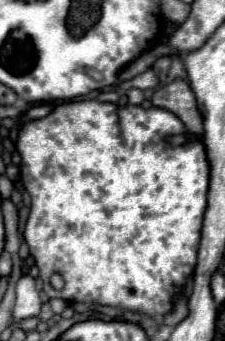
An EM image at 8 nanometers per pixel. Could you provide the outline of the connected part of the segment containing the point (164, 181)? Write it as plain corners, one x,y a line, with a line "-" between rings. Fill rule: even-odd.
75,100
75,102
65,102
59,104
49,116
39,118
39,120
29,120
21,126
19,136
17,136
17,152
21,156
19,164
20,181
29,196
31,196
31,210
29,210
29,218
25,224
25,232
23,238
29,246
31,256
35,258
37,266
39,266
39,276
43,280
43,290
49,298
63,298
69,302
99,302
99,304
109,304
109,306
119,306
131,312
145,312
149,316
155,314
167,314
171,310
171,298
173,294
183,288
185,280
193,274
193,268
197,264
197,248
199,248
199,240
201,240
201,224
203,224
203,214
207,208
207,186
209,186
209,162
207,162
207,154
205,154
205,146
201,140
189,138
187,144
183,146
171,146
167,142
169,136
175,136
183,132
183,122
163,110
163,108
141,108
141,106
119,106
119,114
117,114
117,106
115,104
105,104
99,100
-
123,144
131,144
131,148
135,148
135,152
147,152
147,156
157,156
157,160
149,160
143,158
143,162
137,164
135,170
131,170
131,162
127,162
125,152
121,152
-
53,274
61,274
65,280
65,288
63,290
55,290
49,284
49,278

